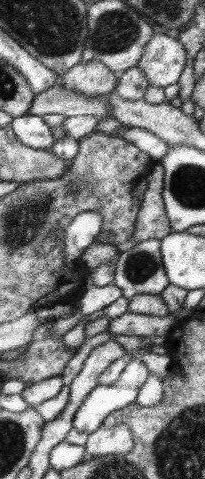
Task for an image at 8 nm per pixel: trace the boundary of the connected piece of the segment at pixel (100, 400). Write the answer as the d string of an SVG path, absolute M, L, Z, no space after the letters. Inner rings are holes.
M130 360L128 365L124 368L119 376L119 379L111 385L99 385L97 384L75 412L73 418L73 427L79 431L85 433L93 433L99 426L102 425L102 421L113 411L127 407L130 403L133 403L137 399L139 389L147 377L149 377L149 369L145 366L143 361Z

